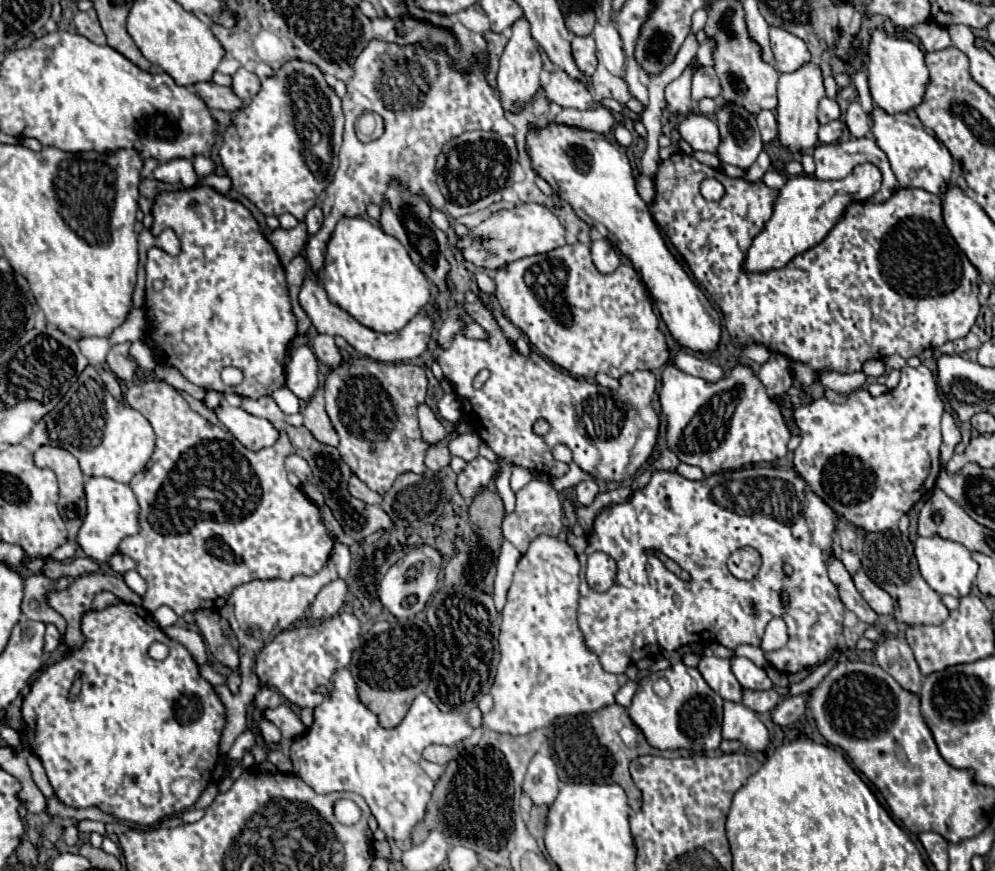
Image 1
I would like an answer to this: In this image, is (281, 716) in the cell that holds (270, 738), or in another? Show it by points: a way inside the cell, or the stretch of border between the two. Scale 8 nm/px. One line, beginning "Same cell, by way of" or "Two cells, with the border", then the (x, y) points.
Two cells, with the border (262, 715), (265, 718), (267, 718), (269, 722), (272, 722), (281, 731), (283, 741)

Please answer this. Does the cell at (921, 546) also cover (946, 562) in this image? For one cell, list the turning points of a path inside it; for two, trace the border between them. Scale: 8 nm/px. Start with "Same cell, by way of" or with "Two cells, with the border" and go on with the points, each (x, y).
Same cell, by way of (936, 549)

